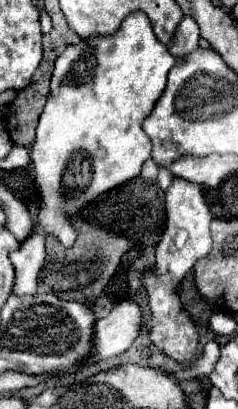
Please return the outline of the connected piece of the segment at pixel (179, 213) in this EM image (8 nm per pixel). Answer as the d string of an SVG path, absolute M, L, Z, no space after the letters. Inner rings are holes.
M175 177L171 187L165 191L165 231L155 251L155 269L145 279L147 295L149 295L149 307L151 307L151 341L157 349L167 353L175 361L185 361L195 355L197 347L197 329L187 319L187 315L181 311L181 301L177 295L177 285L183 281L183 277L193 269L195 261L205 257L211 251L211 233L209 223L213 219L213 213L209 205L203 199L201 187L197 183L189 183L187 179Z

